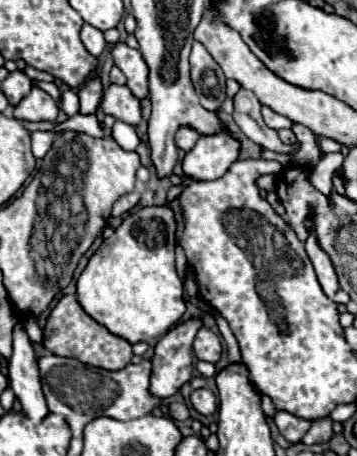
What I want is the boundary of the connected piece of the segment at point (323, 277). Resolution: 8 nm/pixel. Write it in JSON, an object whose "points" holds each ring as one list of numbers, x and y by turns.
{"points":[[311,233,311,237,305,241,305,251,315,267,315,273,317,273,317,279,323,287,323,293,333,299,335,293,339,291,339,283,337,283,337,275,335,275,335,269,329,261,329,257,323,253,323,249,319,249,317,241,315,241,315,235]]}

